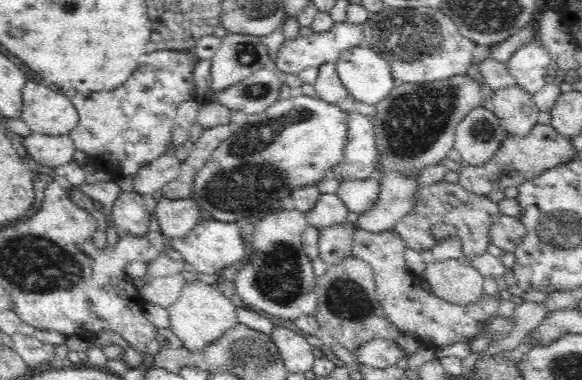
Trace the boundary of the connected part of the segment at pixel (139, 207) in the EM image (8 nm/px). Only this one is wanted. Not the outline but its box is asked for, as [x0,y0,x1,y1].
[108,191,149,236]

